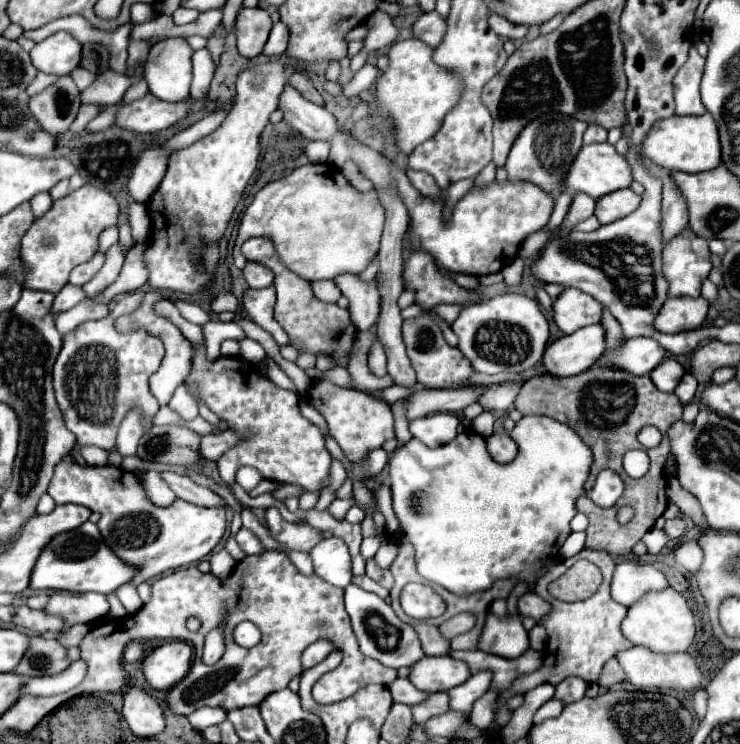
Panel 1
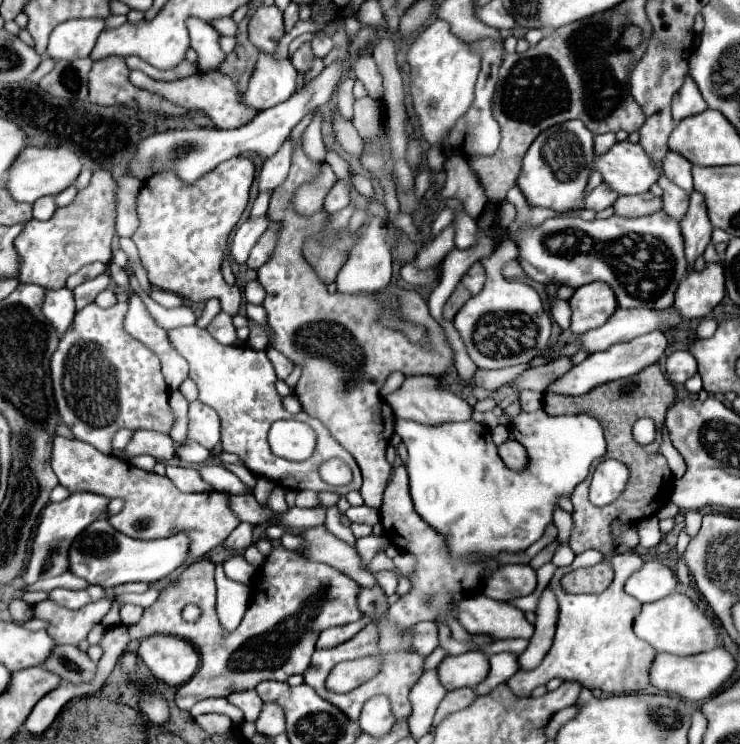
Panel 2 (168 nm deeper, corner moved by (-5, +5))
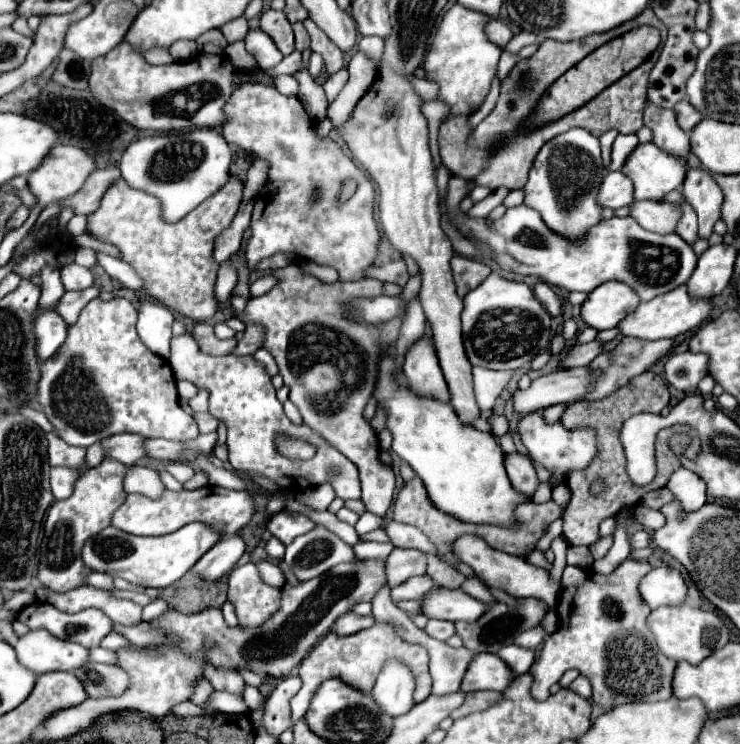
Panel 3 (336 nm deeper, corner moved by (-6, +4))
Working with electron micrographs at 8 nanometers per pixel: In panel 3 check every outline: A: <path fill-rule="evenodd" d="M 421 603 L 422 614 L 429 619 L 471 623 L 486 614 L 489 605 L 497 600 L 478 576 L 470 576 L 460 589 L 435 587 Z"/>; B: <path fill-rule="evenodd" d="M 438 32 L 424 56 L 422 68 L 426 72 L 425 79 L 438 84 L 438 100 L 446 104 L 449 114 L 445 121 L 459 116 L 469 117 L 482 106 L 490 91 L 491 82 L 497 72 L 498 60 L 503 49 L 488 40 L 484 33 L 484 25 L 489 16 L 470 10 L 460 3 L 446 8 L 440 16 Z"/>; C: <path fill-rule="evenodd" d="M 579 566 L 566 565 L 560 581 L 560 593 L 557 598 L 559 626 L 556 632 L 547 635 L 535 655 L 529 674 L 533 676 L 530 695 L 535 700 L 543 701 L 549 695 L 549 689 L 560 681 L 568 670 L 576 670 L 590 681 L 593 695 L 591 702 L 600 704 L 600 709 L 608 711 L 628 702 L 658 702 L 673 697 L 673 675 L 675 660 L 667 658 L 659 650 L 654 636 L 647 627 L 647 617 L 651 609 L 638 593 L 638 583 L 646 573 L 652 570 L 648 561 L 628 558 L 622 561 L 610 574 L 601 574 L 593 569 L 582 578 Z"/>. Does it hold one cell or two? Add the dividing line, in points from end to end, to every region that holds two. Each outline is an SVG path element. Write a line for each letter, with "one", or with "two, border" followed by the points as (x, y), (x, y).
A: two, border (460, 589), (474, 597), (488, 605)
B: one
C: one

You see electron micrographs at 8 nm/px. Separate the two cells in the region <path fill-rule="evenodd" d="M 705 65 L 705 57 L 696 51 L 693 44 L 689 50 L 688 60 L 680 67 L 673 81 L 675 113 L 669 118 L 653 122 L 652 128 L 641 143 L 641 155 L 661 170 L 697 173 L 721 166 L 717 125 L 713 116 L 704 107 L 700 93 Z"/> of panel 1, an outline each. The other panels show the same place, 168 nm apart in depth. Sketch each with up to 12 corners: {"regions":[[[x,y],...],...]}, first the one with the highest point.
{"regions":[[[693,44],[673,81],[676,114],[706,114],[705,57]],[[709,112],[653,122],[641,155],[665,171],[721,166]]]}

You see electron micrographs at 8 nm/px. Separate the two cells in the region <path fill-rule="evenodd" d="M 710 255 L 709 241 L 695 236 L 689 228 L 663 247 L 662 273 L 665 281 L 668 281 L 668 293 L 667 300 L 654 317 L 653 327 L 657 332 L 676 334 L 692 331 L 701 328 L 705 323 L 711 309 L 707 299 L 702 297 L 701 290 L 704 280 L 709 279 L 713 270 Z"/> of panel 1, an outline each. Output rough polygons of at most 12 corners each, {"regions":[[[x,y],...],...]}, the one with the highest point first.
{"regions":[[[687,228],[663,247],[667,299],[701,296],[709,241]],[[702,295],[667,299],[653,327],[696,330],[710,310]]]}

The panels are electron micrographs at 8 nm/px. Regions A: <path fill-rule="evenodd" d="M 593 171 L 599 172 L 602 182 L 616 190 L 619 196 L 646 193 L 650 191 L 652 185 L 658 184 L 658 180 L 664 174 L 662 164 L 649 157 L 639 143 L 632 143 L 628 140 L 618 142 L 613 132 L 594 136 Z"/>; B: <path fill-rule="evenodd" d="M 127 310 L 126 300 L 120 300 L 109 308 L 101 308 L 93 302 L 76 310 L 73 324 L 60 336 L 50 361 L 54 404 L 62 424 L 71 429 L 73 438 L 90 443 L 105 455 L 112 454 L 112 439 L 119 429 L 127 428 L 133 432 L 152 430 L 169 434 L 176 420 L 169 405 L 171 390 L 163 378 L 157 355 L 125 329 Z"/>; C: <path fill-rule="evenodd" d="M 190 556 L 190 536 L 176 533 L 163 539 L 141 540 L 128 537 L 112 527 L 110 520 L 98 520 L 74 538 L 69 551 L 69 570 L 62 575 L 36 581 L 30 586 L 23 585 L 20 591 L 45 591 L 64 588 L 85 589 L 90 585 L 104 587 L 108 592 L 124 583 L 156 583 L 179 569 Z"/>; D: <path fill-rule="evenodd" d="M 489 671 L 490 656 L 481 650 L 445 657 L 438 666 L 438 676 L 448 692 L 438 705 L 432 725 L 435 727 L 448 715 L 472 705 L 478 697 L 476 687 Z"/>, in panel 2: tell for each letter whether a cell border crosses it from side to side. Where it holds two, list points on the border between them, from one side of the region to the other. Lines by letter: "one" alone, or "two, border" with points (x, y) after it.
A: two, border (618, 142), (602, 155), (594, 156)
B: one
C: two, border (69, 569), (79, 576), (90, 584)
D: two, border (475, 688), (464, 686), (448, 691)

